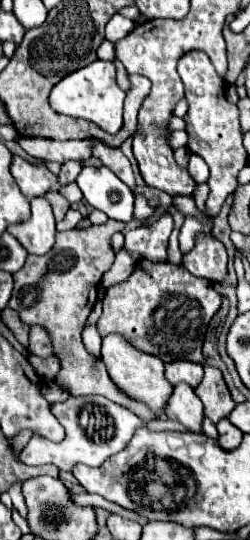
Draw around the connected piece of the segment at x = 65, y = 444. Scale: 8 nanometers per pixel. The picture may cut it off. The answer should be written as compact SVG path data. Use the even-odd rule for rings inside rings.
M79 396L79 398L67 398L65 402L59 402L51 408L53 416L61 422L65 428L65 440L55 443L47 438L41 438L34 433L28 444L20 453L20 460L29 466L55 464L59 470L71 470L77 462L83 462L87 466L99 466L103 464L111 454L121 452L135 430L143 424L137 420L137 416L131 416L131 412L119 408L119 404L103 398L103 396ZM87 406L87 430L81 426L81 412Z

